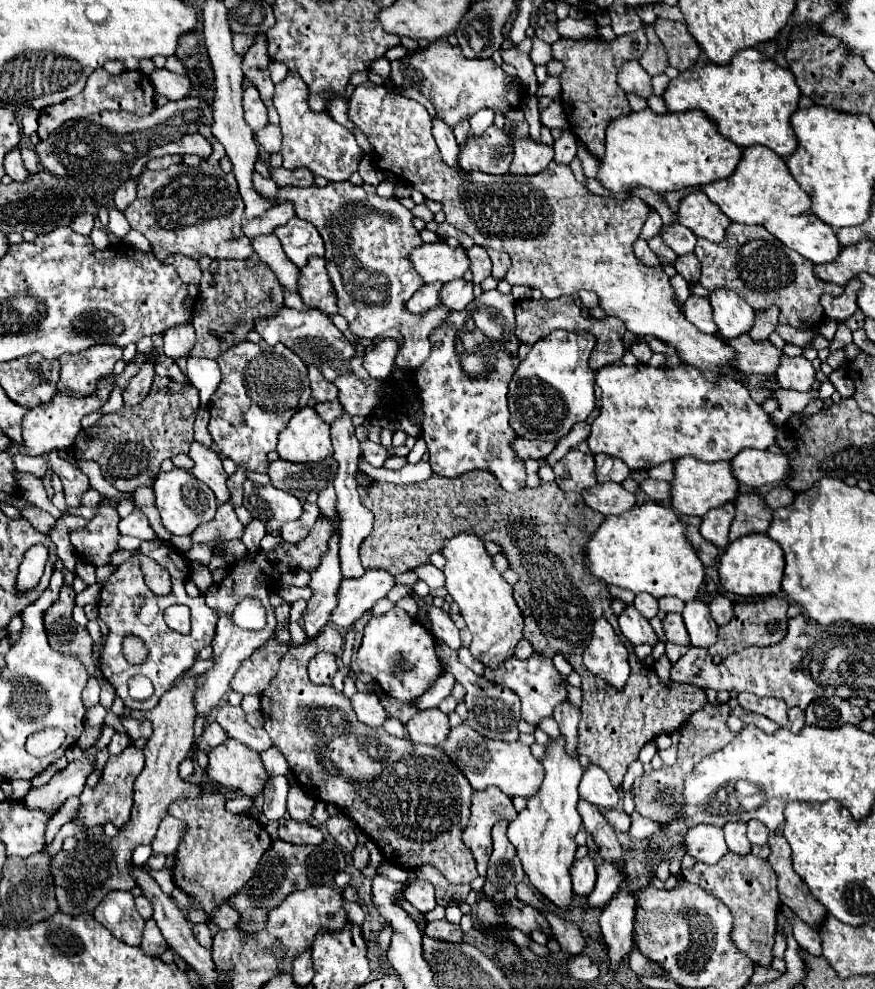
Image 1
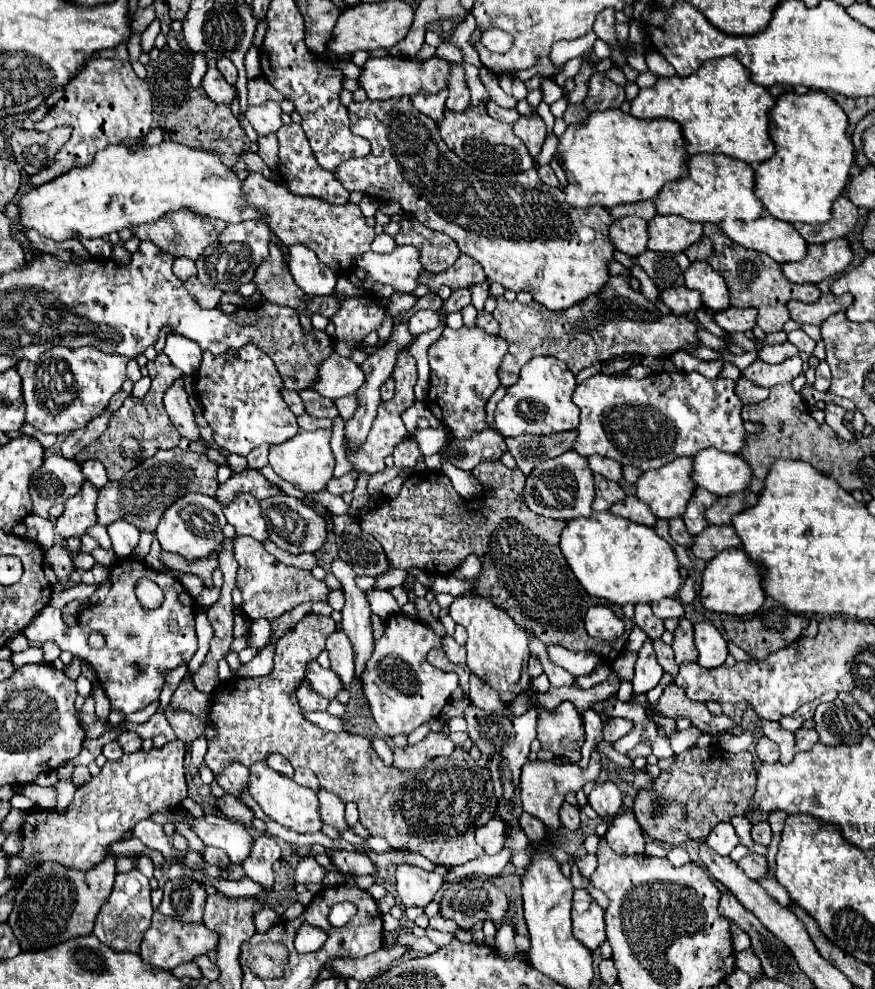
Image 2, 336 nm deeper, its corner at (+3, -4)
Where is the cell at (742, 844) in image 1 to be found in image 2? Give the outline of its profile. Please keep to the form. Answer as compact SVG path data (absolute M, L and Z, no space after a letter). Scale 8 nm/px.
M748 854L738 862L738 866L744 870L744 874L748 878L758 880L766 872L766 858L758 856L758 854Z

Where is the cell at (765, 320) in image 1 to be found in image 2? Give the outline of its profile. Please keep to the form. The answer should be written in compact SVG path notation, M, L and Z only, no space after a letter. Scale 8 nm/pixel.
M730 308L724 312L718 312L714 316L716 324L722 326L726 332L748 332L756 326L756 308Z

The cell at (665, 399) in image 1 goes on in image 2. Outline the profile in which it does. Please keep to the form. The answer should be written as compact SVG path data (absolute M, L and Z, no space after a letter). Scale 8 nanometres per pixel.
M658 372L642 380L612 378L596 374L578 384L574 392L574 404L580 408L578 440L574 450L580 456L604 456L620 462L622 466L636 466L640 470L662 468L674 456L696 456L704 448L718 448L722 452L738 454L746 446L744 420L740 418L742 402L734 394L734 380L704 378L698 372Z

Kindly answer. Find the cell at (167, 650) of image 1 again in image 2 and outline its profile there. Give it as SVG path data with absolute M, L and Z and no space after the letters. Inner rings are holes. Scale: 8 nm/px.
M134 558L118 560L110 568L110 592L106 602L92 606L86 614L78 614L76 626L66 626L62 622L60 610L46 606L26 628L24 632L30 642L44 644L46 640L54 640L60 650L68 650L80 658L84 658L98 674L98 680L112 704L114 710L124 714L138 712L148 704L156 702L164 684L164 674L168 670L178 668L180 664L188 664L198 650L196 632L194 632L194 600L186 592L186 588L172 576L164 572L156 572ZM148 576L164 590L164 602L156 610L144 610L136 596L136 582ZM92 630L102 630L106 634L106 646L102 650L92 650L84 638Z

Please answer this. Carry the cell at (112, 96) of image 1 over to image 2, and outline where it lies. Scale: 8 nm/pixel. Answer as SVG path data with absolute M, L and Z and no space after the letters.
M106 58L90 60L86 68L82 68L82 72L64 88L64 96L56 102L56 106L52 106L36 124L38 132L46 132L56 126L72 126L74 132L58 152L54 164L32 176L30 182L40 186L66 174L70 168L90 166L96 152L108 144L128 144L144 138L152 130L152 114L152 92L148 84L134 74L130 62Z

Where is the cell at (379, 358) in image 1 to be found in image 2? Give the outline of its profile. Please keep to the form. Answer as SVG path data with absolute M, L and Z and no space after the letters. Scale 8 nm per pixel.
M332 354L326 362L322 362L314 390L326 398L336 400L354 394L362 382L364 370L354 360Z

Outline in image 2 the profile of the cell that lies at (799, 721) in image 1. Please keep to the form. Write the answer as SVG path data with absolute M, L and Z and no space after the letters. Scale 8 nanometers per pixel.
M800 728L800 730L794 732L794 736L796 736L796 748L798 750L810 750L812 744L818 740L818 734L814 732L814 728L812 730Z

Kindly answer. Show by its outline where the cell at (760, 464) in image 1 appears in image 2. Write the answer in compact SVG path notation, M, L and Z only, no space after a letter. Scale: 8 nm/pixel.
M706 448L694 456L692 478L700 488L710 490L716 496L728 496L748 488L752 468L740 454Z

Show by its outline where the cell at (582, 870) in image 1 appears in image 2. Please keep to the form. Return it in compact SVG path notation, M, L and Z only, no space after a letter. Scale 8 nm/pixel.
M576 890L572 902L572 932L590 950L596 950L606 940L604 932L604 910L586 892Z

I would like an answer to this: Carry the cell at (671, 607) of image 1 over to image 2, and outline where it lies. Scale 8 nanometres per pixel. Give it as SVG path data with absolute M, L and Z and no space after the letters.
M666 598L660 602L652 604L652 610L658 618L668 620L668 618L682 618L684 616L684 606L678 598Z

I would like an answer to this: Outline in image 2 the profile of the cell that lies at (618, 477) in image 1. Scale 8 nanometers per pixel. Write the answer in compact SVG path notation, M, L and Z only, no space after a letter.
M604 482L602 498L606 500L606 506L610 506L612 502L618 502L618 500L624 498L624 490L622 490L620 484L616 484L616 482Z

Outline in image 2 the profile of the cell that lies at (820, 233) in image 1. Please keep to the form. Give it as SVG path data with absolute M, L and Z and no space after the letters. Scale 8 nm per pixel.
M764 214L754 222L728 218L720 224L720 228L734 242L764 252L780 264L798 262L808 254L806 240L800 236L798 230L794 230L794 224L778 220L770 214Z

